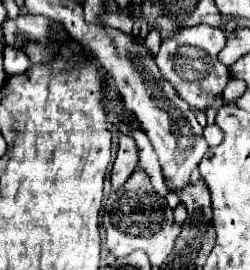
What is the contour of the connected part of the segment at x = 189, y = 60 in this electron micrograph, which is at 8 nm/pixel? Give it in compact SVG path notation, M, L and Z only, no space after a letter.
M196 25L178 31L170 39L162 41L162 47L156 55L156 65L160 67L160 73L164 79L176 87L176 93L180 93L180 99L192 107L192 111L206 111L212 101L222 97L224 87L230 81L230 71L220 63L218 53L224 49L226 35L224 29L210 27L210 25Z

